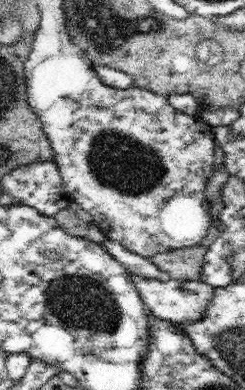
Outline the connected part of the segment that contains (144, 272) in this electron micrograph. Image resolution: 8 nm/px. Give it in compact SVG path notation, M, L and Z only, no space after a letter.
M107 238L101 245L131 274L136 274L146 279L162 280L166 278L165 274L160 271L160 268L150 258L128 251L121 243Z

